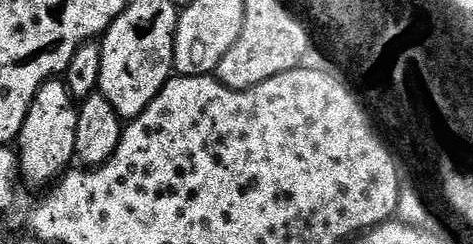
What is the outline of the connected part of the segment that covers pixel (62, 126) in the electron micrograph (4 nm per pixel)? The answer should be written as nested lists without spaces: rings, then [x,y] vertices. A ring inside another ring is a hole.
[[[49,80],[38,88],[34,100],[30,104],[30,112],[20,129],[18,139],[18,162],[21,169],[40,183],[55,183],[73,165],[76,155],[76,133],[80,131],[80,111],[78,109],[77,99],[72,97],[68,90],[68,83],[64,80]]]

